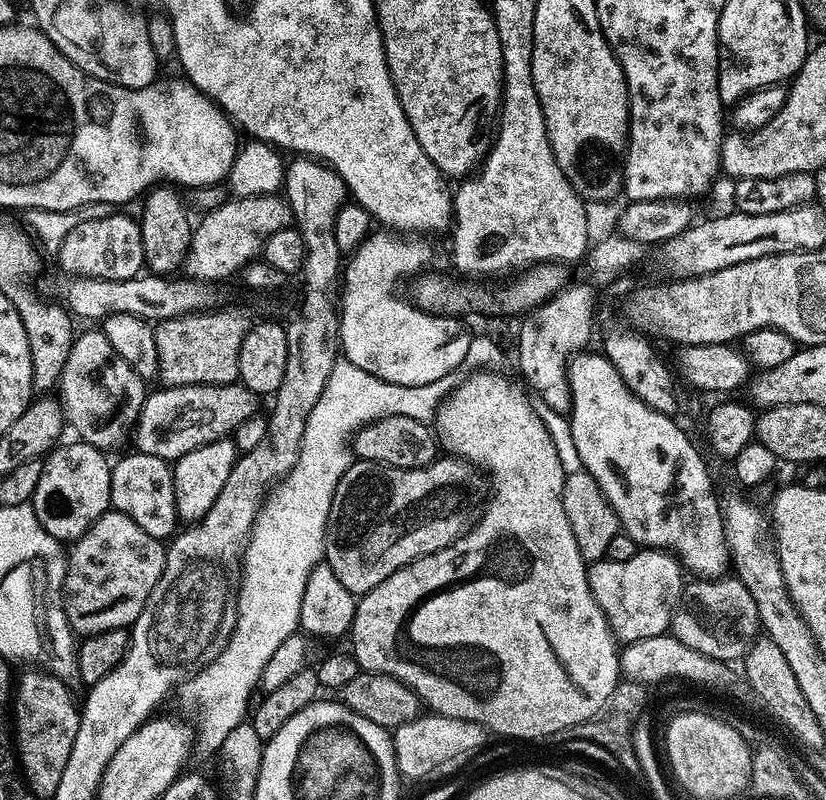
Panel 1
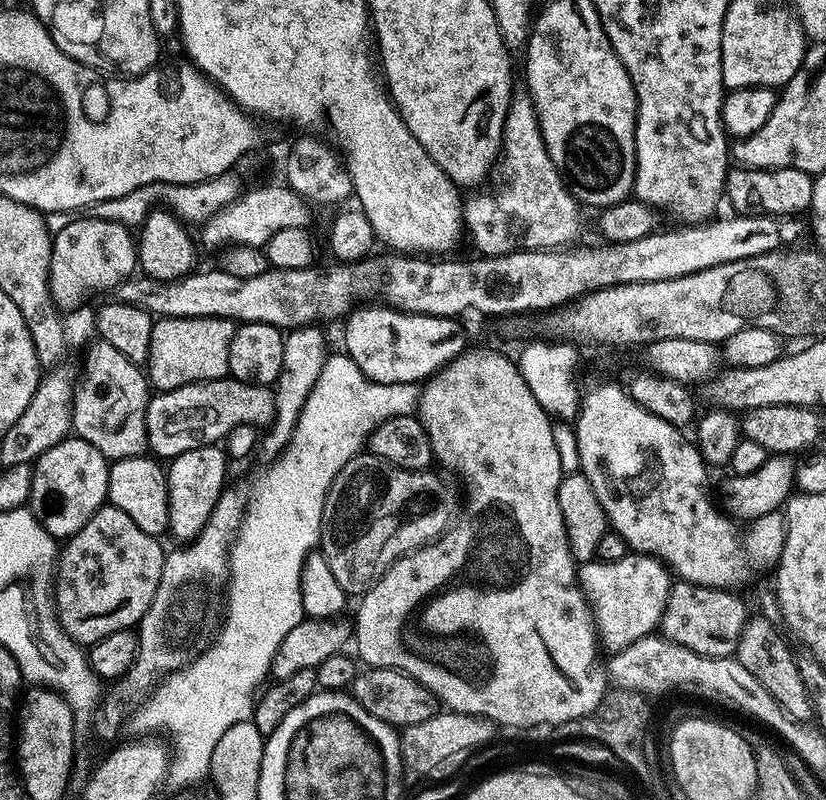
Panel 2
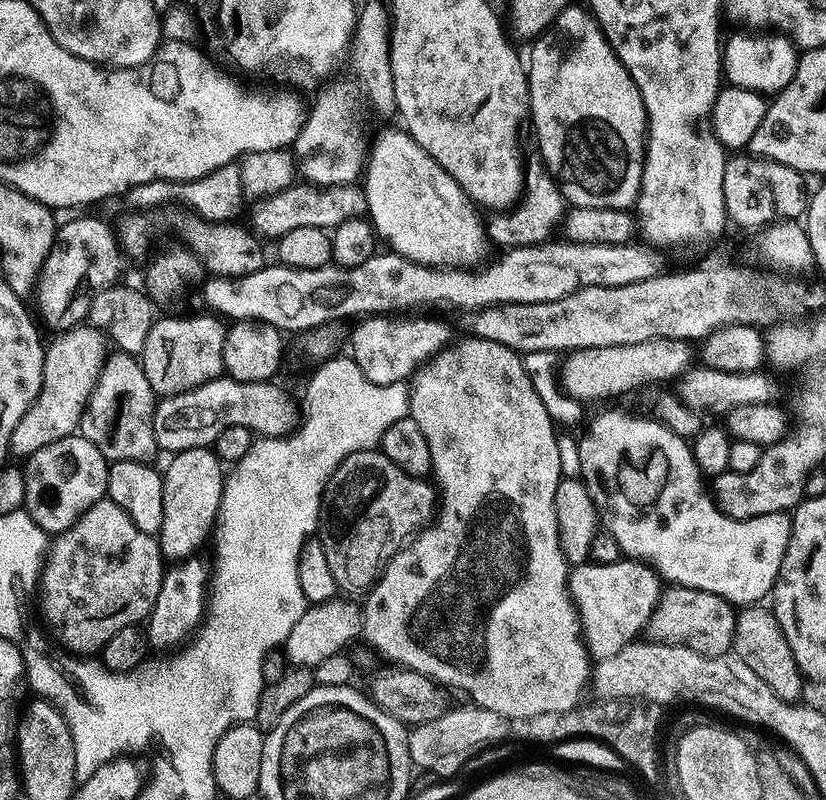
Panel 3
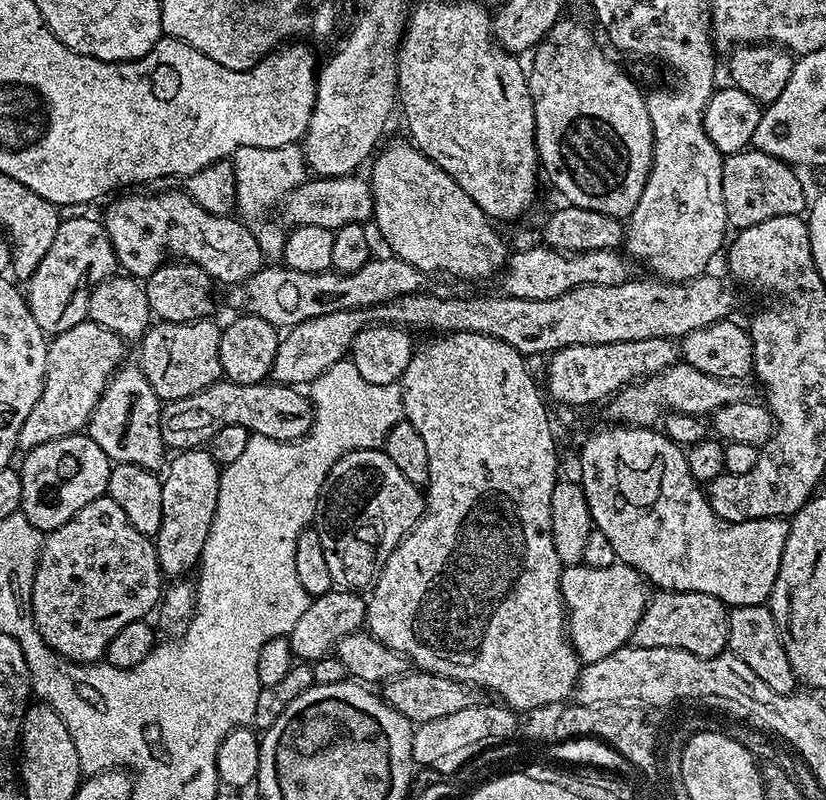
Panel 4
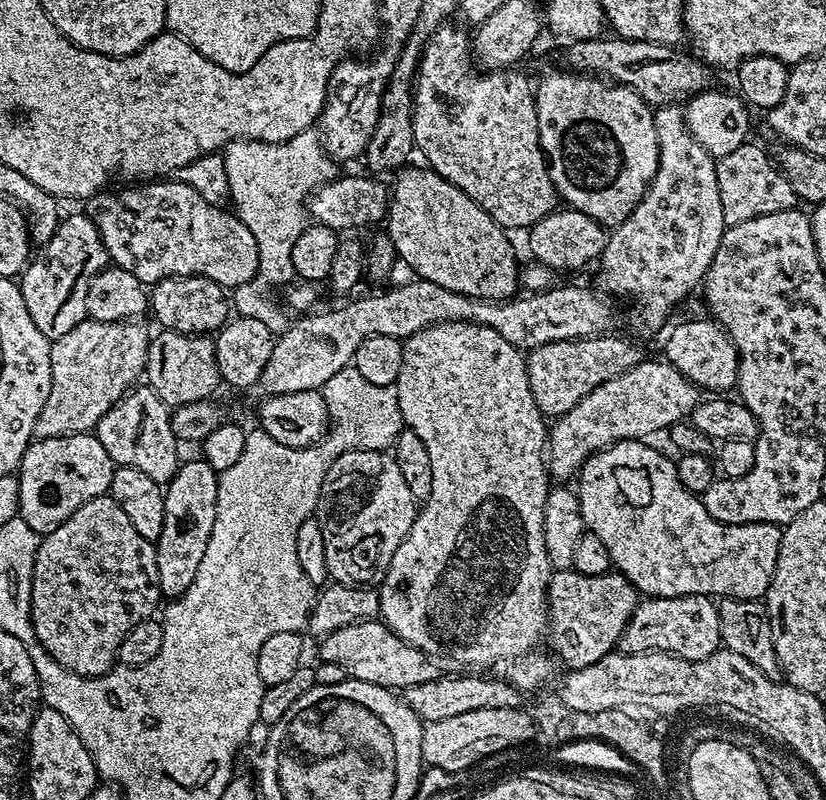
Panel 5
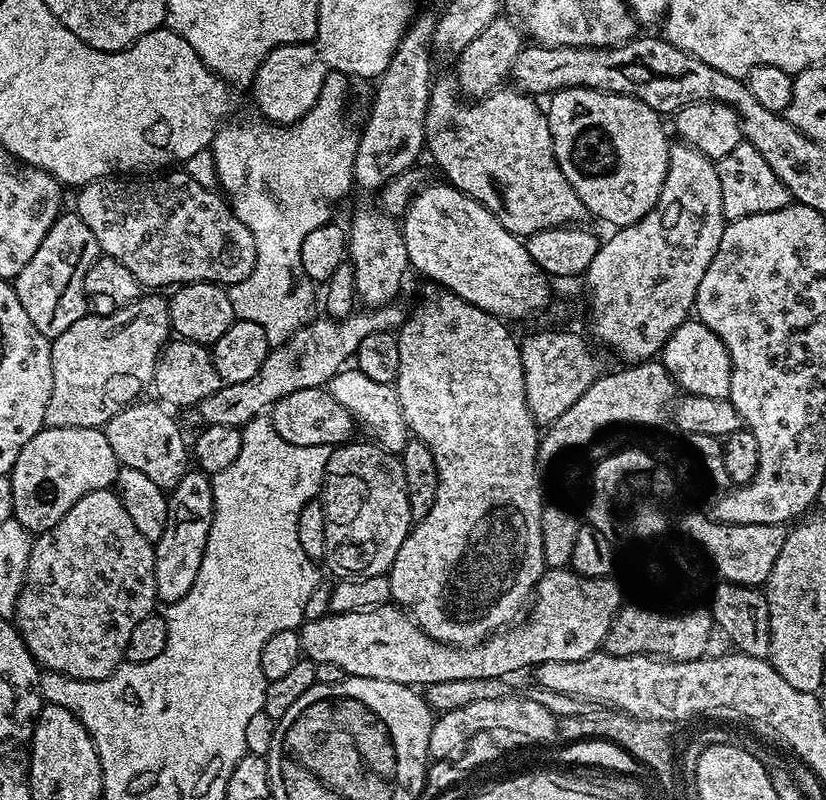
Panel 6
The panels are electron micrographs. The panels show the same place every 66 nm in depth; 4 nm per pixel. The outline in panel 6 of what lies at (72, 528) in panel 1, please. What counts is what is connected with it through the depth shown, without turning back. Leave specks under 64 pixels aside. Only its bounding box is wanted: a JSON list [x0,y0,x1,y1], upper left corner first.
[10,427,118,533]

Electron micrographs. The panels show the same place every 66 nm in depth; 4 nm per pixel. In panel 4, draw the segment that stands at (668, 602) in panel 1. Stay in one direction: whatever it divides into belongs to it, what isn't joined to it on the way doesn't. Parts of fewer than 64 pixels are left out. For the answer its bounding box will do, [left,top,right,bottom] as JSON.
[560,562,650,665]

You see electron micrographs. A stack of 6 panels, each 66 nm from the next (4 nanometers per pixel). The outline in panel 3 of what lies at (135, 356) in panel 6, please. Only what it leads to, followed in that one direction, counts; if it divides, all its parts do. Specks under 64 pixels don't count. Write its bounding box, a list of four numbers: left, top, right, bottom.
[9,326,106,458]

